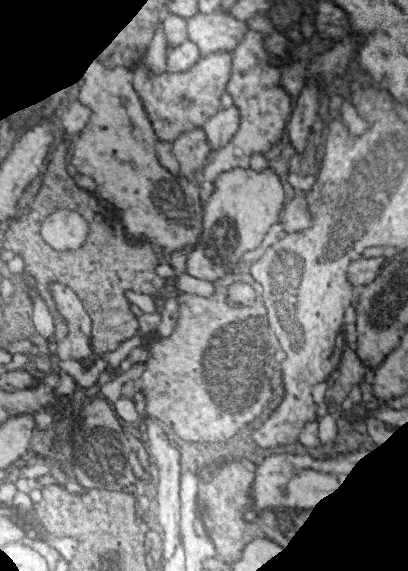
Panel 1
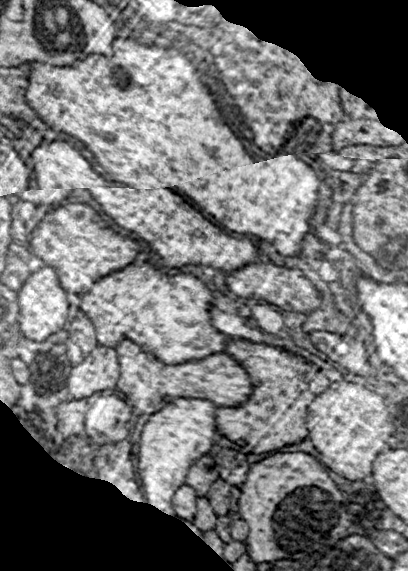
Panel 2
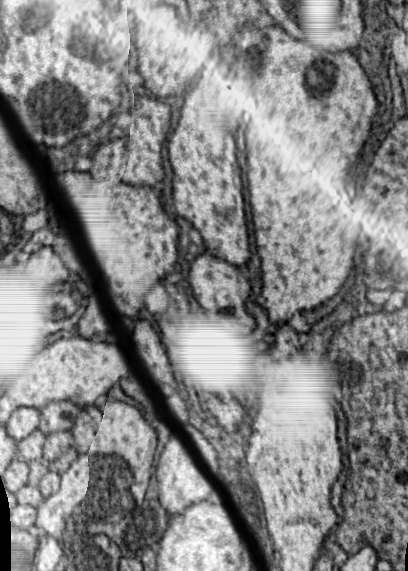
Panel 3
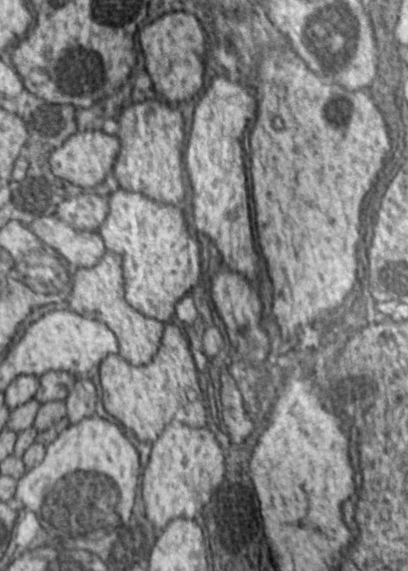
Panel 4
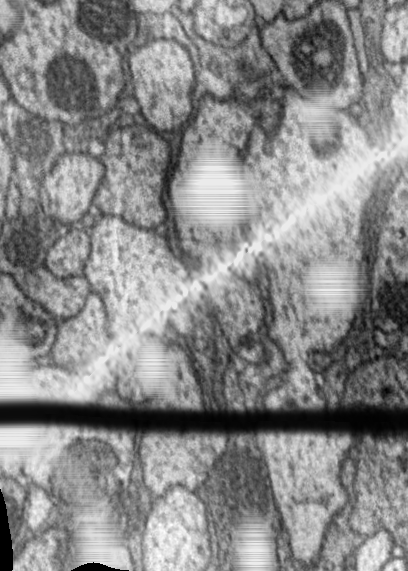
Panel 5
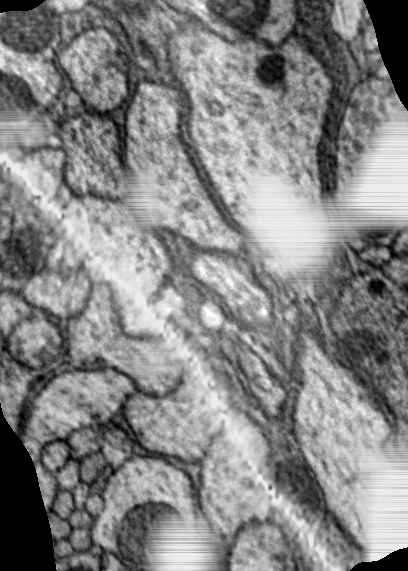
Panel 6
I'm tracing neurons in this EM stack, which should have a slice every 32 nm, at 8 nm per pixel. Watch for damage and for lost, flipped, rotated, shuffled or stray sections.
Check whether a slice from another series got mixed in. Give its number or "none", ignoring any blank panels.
1

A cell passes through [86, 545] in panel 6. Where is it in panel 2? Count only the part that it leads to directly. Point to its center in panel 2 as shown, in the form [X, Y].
[246, 568]

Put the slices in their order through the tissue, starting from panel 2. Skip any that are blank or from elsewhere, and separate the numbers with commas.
2, 6, 4, 3, 5

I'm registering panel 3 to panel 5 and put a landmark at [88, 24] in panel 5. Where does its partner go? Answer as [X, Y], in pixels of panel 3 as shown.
[82, 47]

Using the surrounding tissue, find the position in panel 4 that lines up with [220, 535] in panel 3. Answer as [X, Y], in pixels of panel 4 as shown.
[191, 551]

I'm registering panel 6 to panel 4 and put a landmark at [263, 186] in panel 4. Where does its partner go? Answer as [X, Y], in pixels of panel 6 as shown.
[221, 171]

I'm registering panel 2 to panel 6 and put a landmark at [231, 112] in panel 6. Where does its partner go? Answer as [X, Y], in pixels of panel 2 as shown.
[123, 134]

